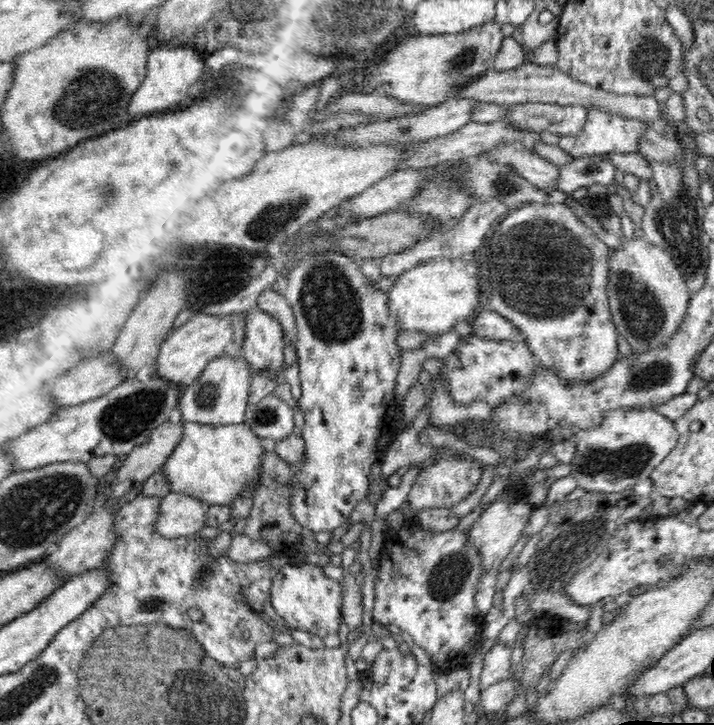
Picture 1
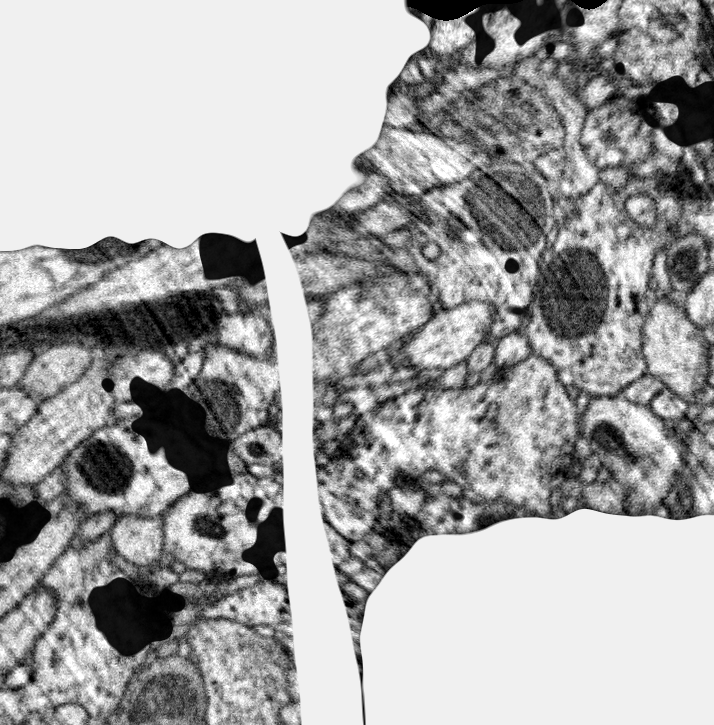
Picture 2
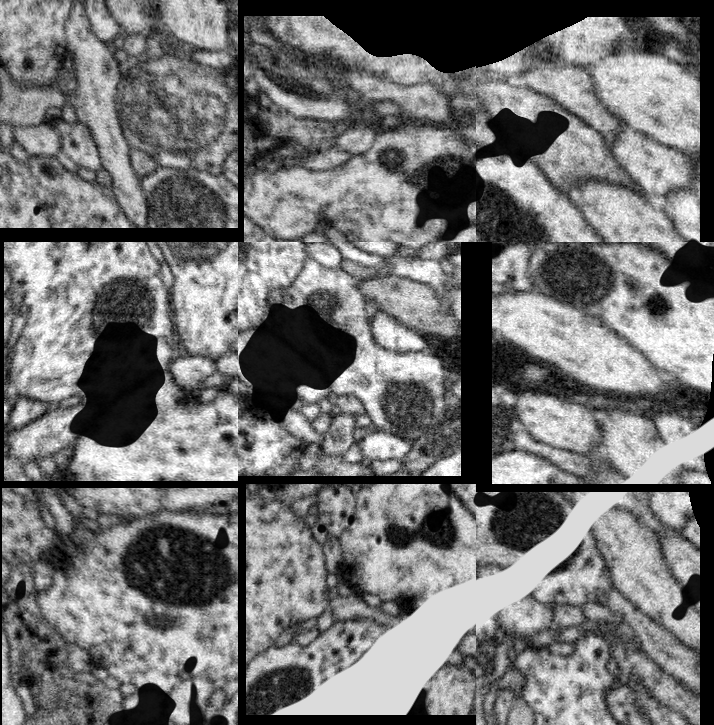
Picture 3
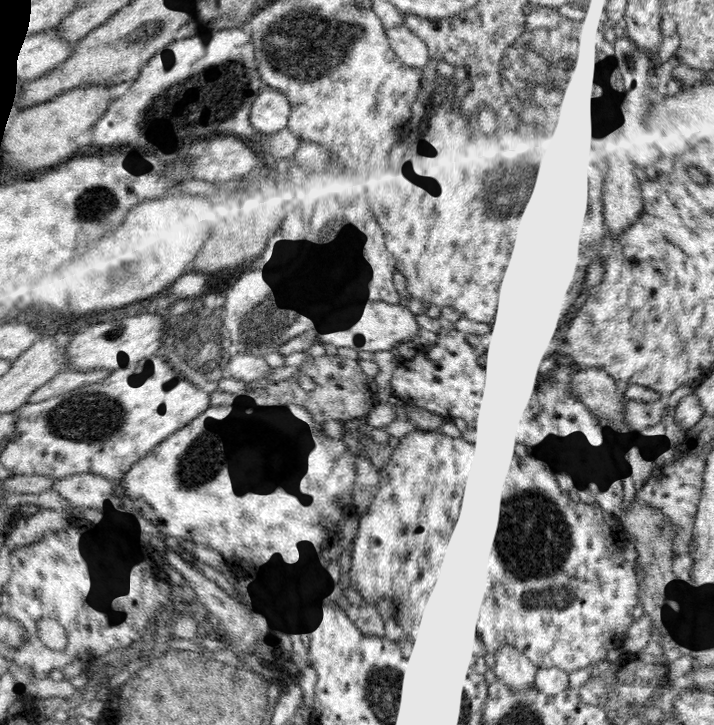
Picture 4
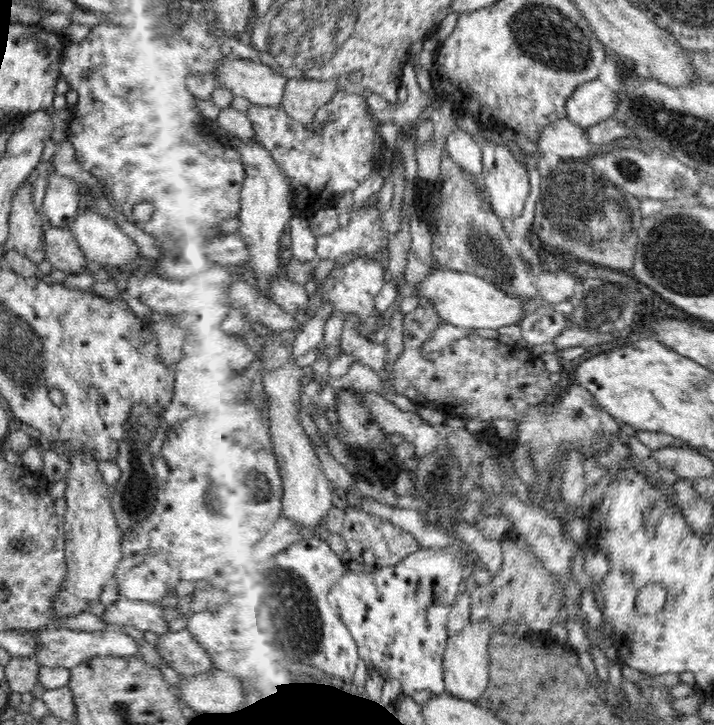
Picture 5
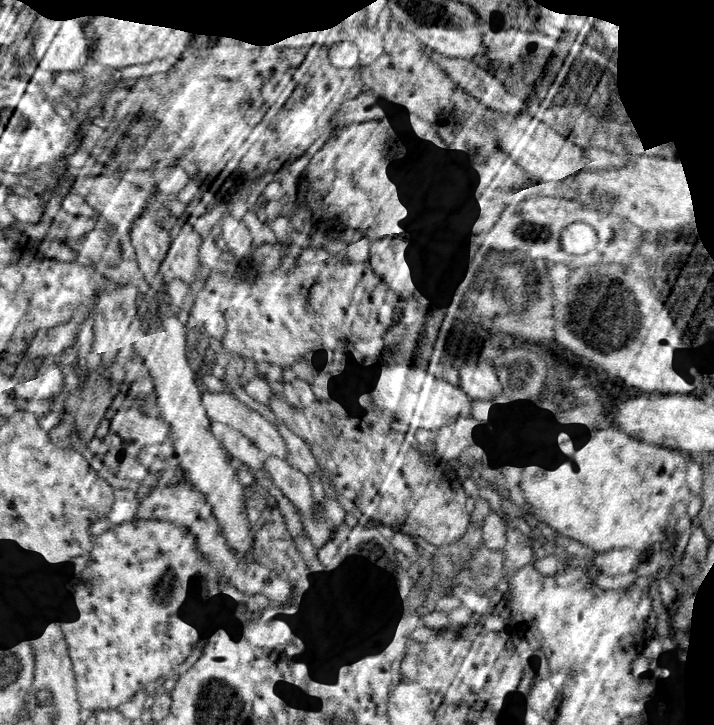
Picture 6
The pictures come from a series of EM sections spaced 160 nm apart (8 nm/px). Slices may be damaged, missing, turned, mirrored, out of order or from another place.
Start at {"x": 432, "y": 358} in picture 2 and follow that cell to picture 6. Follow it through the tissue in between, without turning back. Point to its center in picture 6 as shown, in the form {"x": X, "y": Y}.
{"x": 413, "y": 396}

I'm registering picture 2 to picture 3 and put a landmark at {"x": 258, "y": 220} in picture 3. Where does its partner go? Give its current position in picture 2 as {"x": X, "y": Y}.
{"x": 436, "y": 182}

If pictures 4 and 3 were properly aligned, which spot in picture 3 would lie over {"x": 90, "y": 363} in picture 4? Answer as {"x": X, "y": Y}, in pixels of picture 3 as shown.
{"x": 610, "y": 458}

